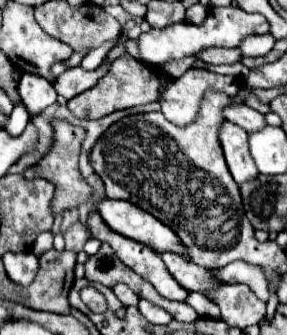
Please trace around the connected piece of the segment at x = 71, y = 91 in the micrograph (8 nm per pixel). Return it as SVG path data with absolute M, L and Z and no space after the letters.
M109 63L99 65L93 71L85 71L83 67L73 67L69 71L65 71L63 75L59 75L57 83L53 85L57 95L63 95L67 101L73 99L77 93L83 93L85 89L91 89L97 85L97 81L109 71Z

